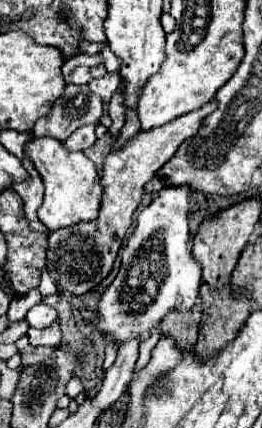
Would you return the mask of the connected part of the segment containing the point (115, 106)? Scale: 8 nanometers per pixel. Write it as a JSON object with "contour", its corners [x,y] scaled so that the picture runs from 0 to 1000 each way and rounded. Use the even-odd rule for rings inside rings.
{"contour":[[[458,201],[458,210],[443,210],[443,220],[427,224],[427,234],[412,238],[412,271],[427,276],[427,294],[420,308],[443,318],[458,313],[458,299],[473,294],[473,201]]]}

